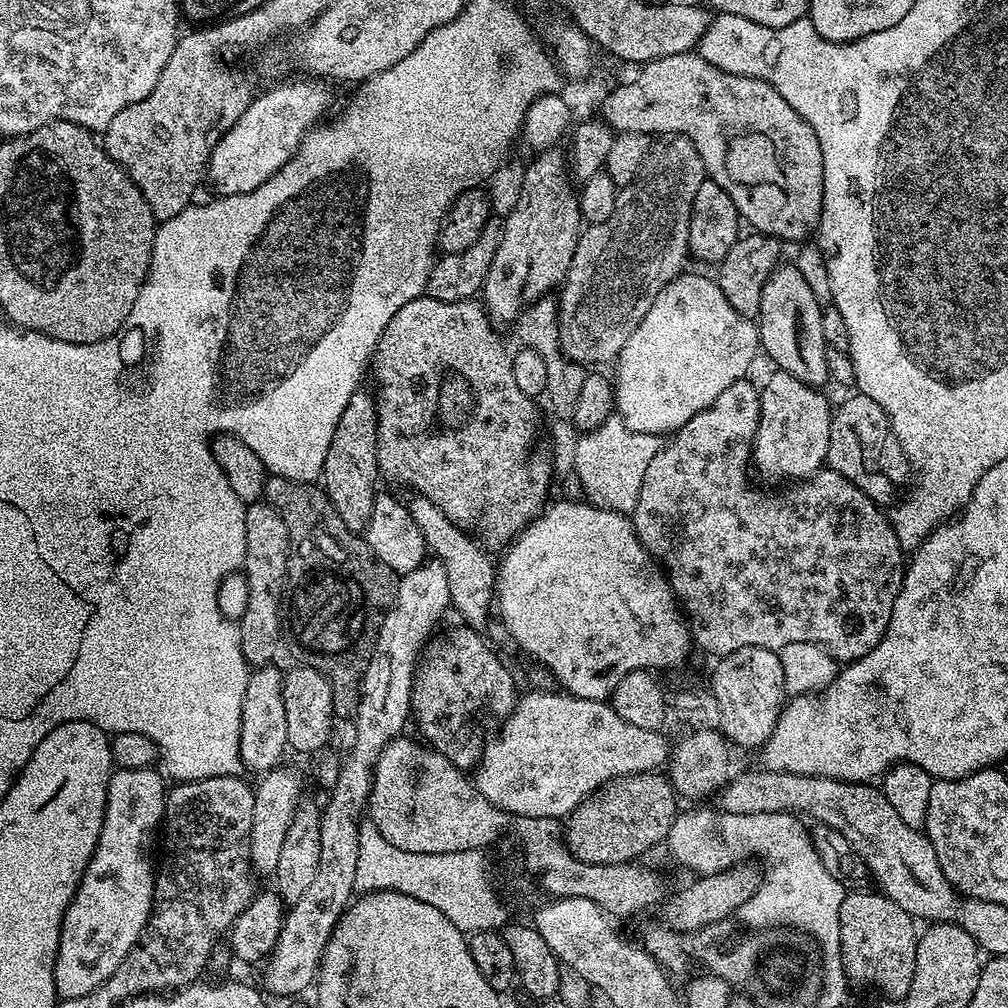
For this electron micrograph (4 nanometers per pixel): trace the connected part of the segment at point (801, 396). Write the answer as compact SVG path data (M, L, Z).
M779 370L773 373L773 376L760 388L760 417L750 460L755 471L757 468L768 480L788 480L784 482L807 480L809 476L825 467L834 408L833 405L828 405L828 400L820 393L823 391L819 387L794 378L794 374L786 374Z

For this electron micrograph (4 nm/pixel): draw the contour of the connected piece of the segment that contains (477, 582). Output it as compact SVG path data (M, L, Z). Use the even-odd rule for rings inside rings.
M413 495L407 501L410 518L422 530L427 551L437 560L444 561L446 582L450 586L451 607L461 616L463 623L469 628L483 629L488 615L494 612L494 597L496 595L497 565L491 560L489 553L469 533L459 528L434 502L425 496Z

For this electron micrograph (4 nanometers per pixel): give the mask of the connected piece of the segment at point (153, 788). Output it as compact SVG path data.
M155 767L139 768L138 770L116 768L110 778L110 782L108 783L108 805L104 811L102 834L98 838L98 846L94 850L94 854L90 858L90 862L82 874L80 885L76 887L74 898L70 902L68 909L64 911L64 917L62 918L58 954L54 962L54 986L56 987L56 995L60 1000L82 998L83 996L90 995L98 986L102 986L102 982L106 982L106 978L110 978L110 974L114 974L114 970L118 970L118 966L122 966L122 958L126 958L126 954L130 954L132 947L140 940L140 935L144 932L144 927L148 925L148 919L152 913L152 895L154 894L154 886L156 885L154 856L152 860L152 843L154 843L155 840L157 843L158 833L161 831L164 822L164 802L166 799L165 777L161 775L159 771L156 773L156 771L157 769Z

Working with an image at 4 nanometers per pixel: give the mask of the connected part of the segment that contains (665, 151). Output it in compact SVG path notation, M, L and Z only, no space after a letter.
M685 136L661 140L664 140L661 144L653 143L649 147L634 179L617 191L614 214L601 224L588 224L580 233L570 270L558 292L560 348L576 364L604 366L600 364L615 361L622 346L626 346L626 338L638 330L642 318L646 318L646 310L654 306L654 298L685 271L684 259L690 256L688 230L692 203L706 173L698 150L694 150Z

